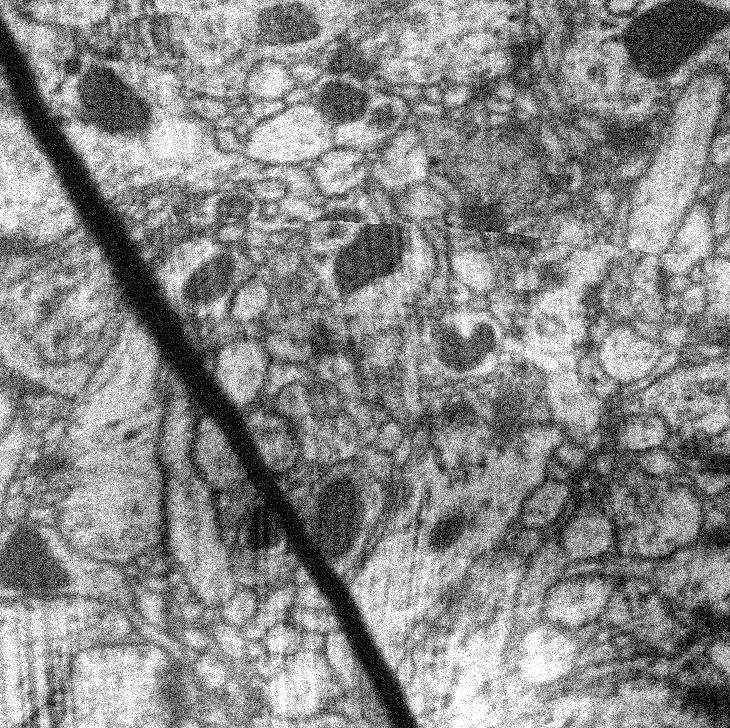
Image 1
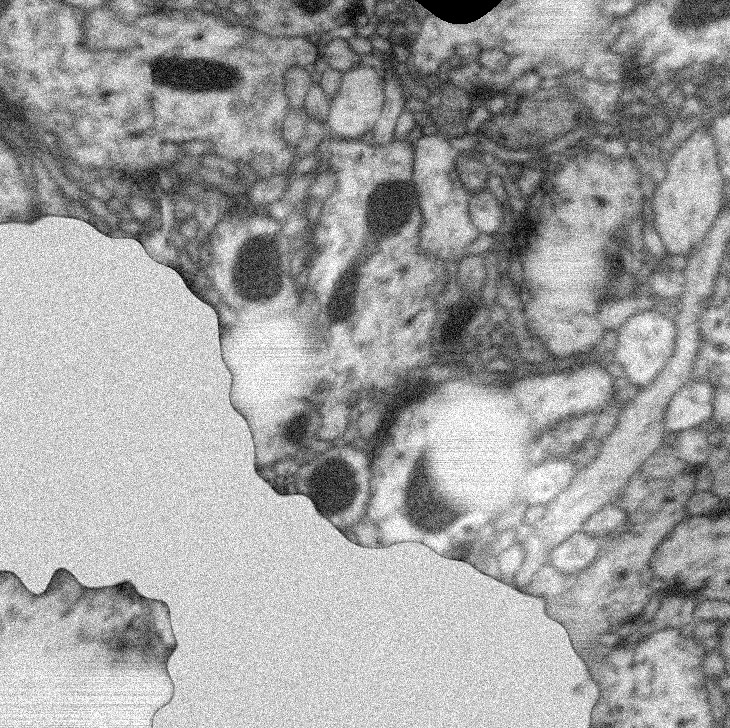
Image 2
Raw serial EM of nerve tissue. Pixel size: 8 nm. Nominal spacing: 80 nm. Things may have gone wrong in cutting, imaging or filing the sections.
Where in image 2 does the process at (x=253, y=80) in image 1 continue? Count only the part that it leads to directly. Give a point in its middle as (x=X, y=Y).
(x=340, y=55)

